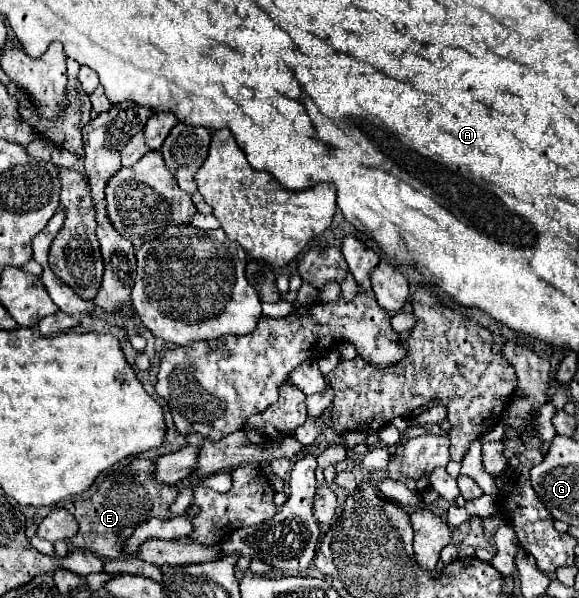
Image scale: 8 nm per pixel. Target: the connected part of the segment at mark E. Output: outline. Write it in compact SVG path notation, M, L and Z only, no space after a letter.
M130 456L106 470L96 494L80 498L74 502L74 518L80 524L78 534L70 540L76 550L92 552L98 558L118 558L120 556L120 538L128 538L134 528L148 518L168 518L168 506L176 500L178 488L158 484L152 478L154 460L142 460Z

